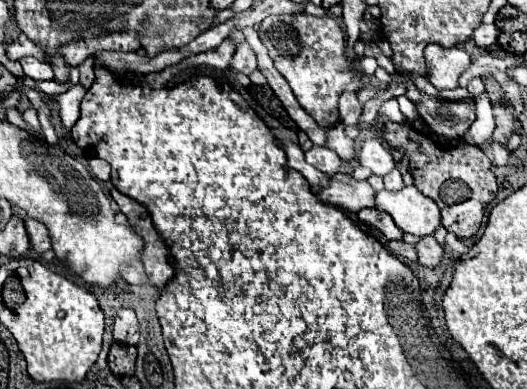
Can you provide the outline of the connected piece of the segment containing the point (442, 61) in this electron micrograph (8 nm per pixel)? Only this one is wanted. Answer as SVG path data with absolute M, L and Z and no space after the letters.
M429 44L425 48L425 62L429 82L437 90L453 90L459 86L459 76L469 68L471 58L461 48L441 48L439 44Z

